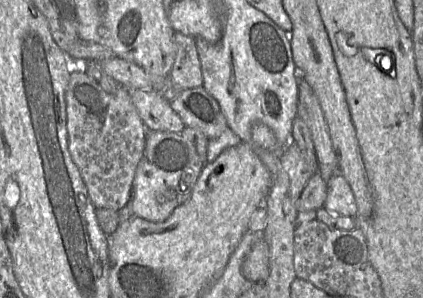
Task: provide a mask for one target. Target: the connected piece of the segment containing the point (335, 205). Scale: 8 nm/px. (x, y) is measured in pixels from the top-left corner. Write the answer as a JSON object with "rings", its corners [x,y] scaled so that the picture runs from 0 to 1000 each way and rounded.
{"rings":[[[792,584],[773,611],[773,658],[766,698],[790,718],[839,728],[844,688],[835,644],[806,584]]]}

